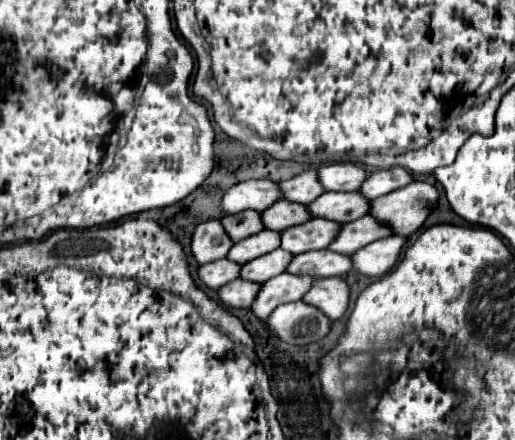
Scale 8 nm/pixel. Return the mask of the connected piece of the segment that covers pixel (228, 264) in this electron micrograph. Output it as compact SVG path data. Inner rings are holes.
M219 259L207 265L199 267L199 279L209 287L209 289L219 289L221 285L227 285L229 281L237 279L241 271L241 265L229 259Z

